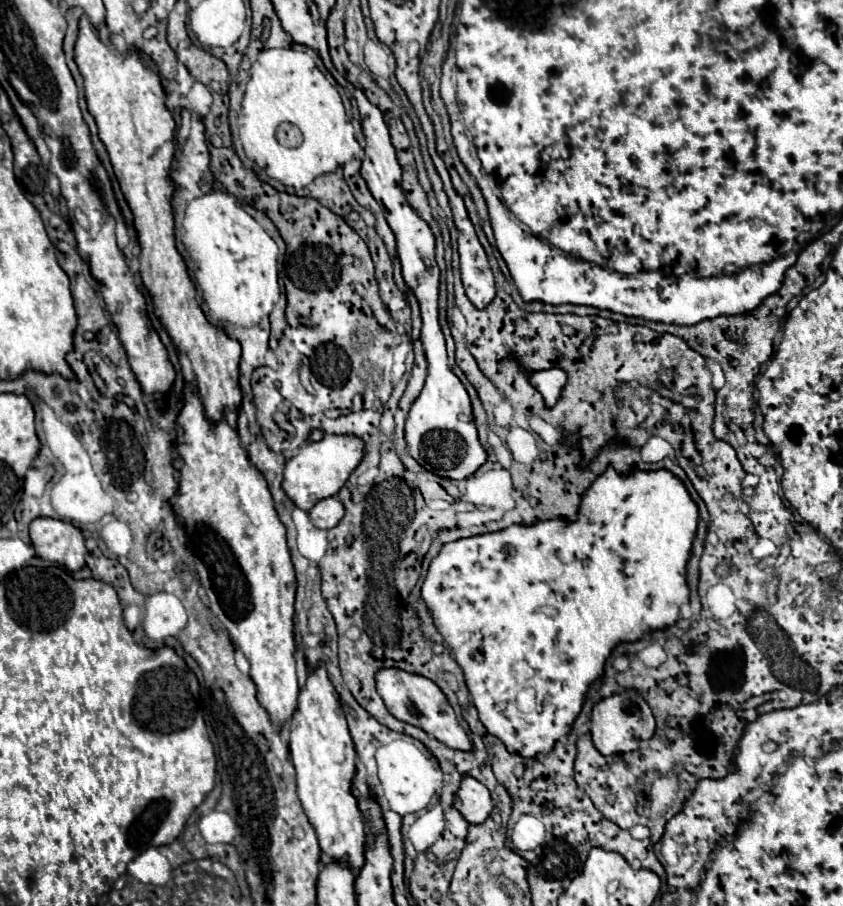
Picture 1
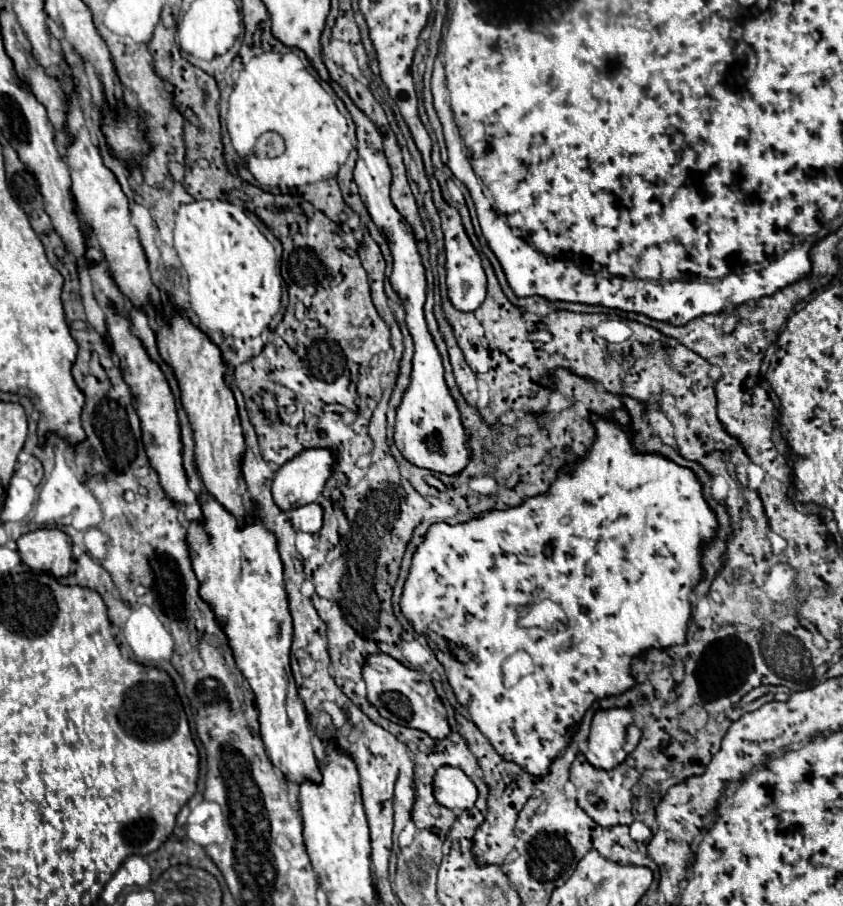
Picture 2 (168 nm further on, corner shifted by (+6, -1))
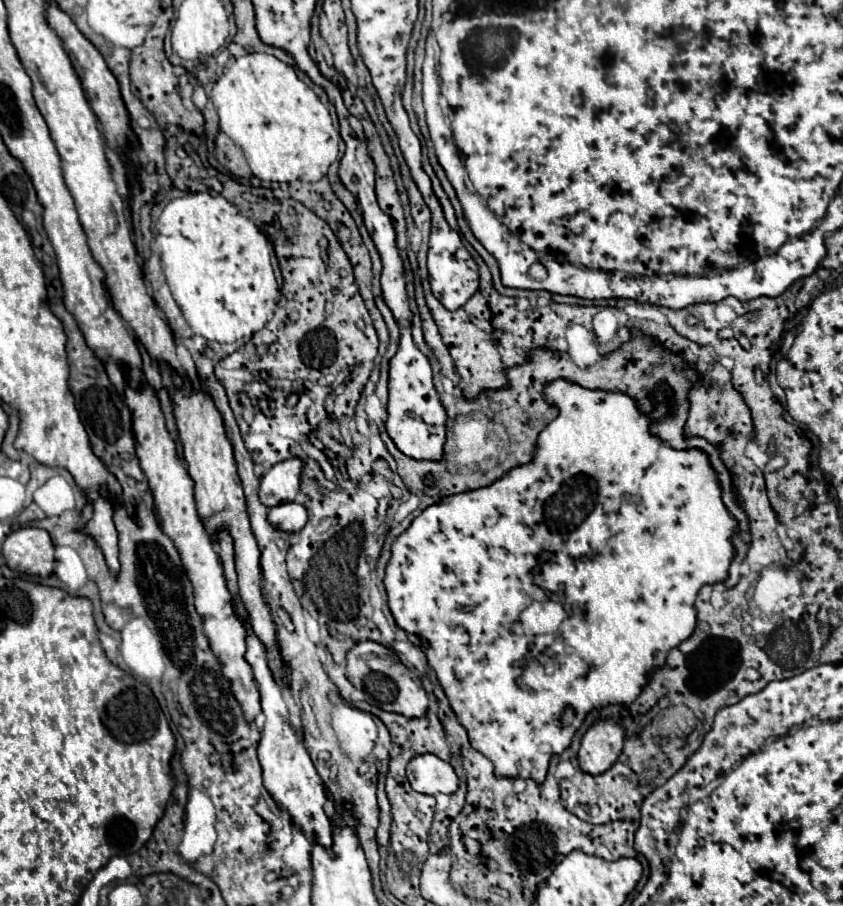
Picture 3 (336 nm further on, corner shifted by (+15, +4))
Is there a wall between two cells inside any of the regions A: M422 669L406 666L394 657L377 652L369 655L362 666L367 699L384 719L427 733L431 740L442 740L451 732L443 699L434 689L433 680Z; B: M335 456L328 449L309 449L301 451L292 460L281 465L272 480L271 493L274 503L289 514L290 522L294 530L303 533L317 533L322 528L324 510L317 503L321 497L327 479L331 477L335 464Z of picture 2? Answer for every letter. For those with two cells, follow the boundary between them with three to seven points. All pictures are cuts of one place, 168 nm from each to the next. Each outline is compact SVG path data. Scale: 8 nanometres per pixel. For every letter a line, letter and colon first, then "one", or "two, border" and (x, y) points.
A: one
B: two, border (316, 502), (303, 504), (287, 512)

